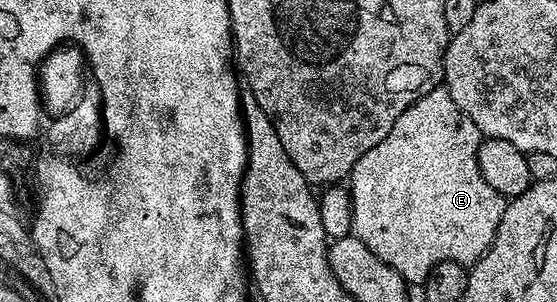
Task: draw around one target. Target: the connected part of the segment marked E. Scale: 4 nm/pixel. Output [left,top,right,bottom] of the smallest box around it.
[350,88,506,284]

